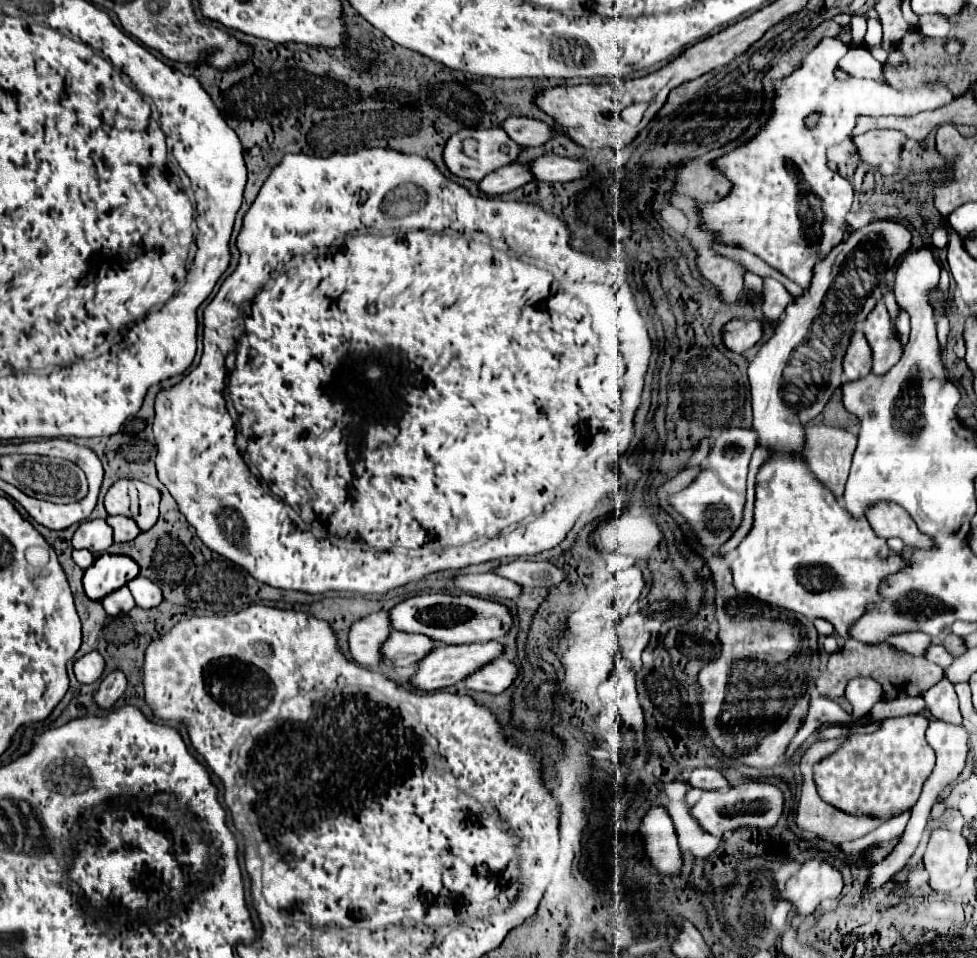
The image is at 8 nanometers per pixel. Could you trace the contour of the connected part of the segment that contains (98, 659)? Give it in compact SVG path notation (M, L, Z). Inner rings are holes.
M97 650L81 656L81 658L75 660L75 664L73 664L75 678L77 678L81 684L93 684L95 680L99 680L101 674L103 674L103 668L105 668L103 656L101 656Z

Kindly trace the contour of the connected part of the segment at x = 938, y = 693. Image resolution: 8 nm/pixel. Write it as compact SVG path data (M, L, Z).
M941 678L927 692L927 708L931 710L931 716L937 718L937 720L945 720L945 722L951 722L951 724L961 724L957 694L953 690L953 684L947 678Z

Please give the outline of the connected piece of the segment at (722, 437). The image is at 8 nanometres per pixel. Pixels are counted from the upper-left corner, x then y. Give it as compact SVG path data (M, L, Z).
M725 428L715 438L715 446L709 454L709 464L697 476L697 480L669 500L683 514L703 546L721 546L741 524L743 504L745 504L745 480L749 458L757 448L757 434L743 428Z

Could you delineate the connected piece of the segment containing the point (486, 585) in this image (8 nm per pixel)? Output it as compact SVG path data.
M463 574L455 578L455 586L463 592L475 594L475 596L489 596L489 598L519 598L523 592L523 586L507 580L499 574Z

